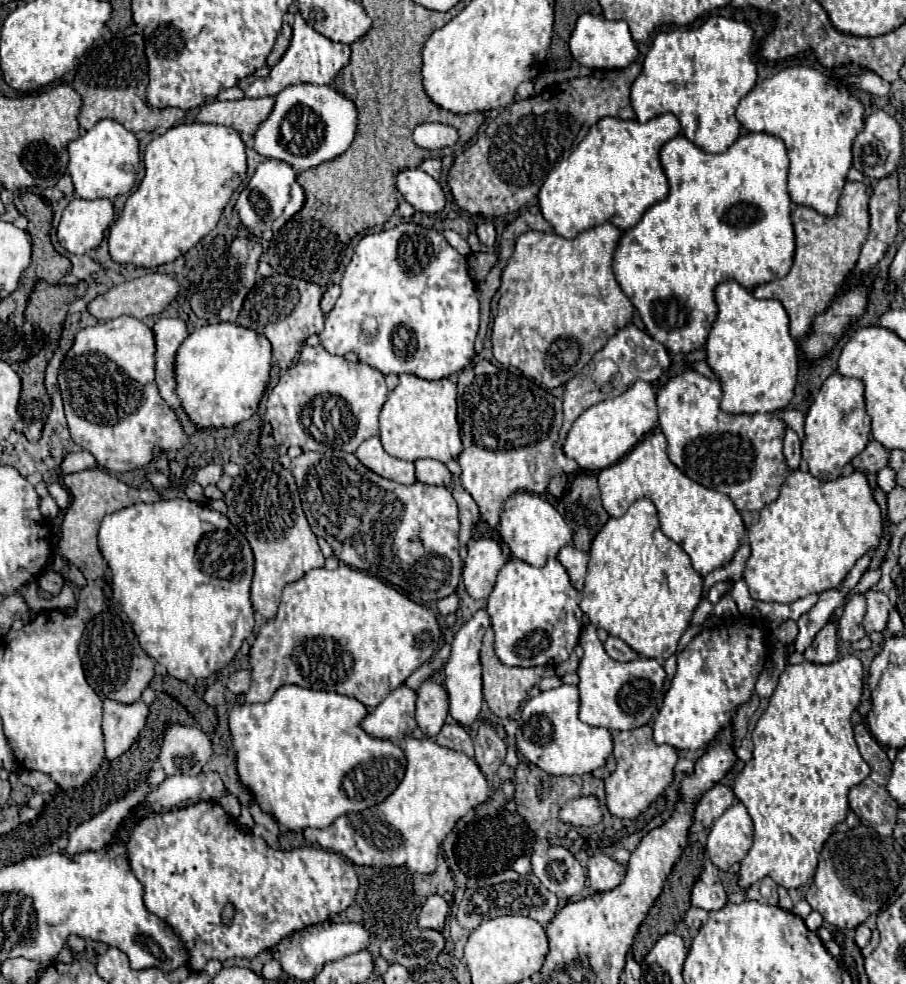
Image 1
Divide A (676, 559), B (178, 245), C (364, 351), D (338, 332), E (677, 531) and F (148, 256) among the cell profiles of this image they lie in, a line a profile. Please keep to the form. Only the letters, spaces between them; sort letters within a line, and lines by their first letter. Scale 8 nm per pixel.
A
B F
C D
E

